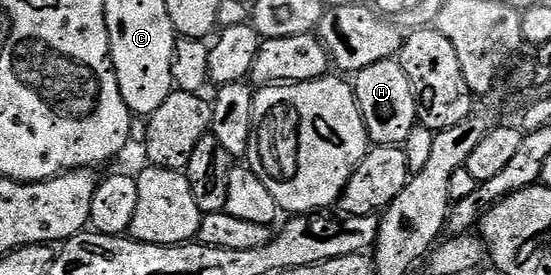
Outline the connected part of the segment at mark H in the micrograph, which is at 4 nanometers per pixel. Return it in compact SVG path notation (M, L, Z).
M388 58L371 68L363 68L352 79L353 91L357 93L357 103L367 124L370 143L378 146L401 146L411 136L414 126L418 125L417 94L413 91L407 72L400 61Z

